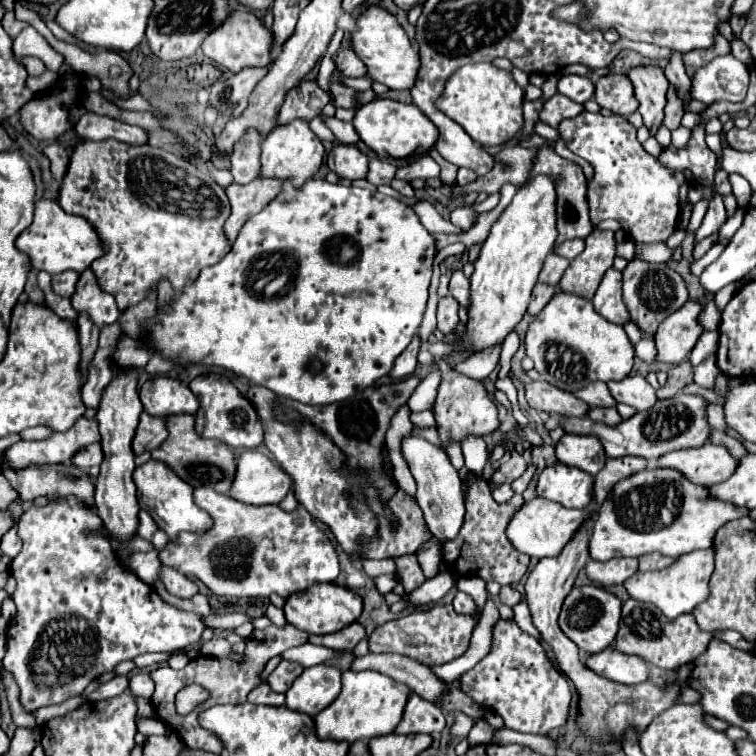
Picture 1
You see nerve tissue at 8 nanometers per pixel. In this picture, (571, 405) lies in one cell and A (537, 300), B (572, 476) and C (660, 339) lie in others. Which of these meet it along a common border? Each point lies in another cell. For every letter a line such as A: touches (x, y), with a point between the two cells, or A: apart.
A: apart
B: apart
C: apart

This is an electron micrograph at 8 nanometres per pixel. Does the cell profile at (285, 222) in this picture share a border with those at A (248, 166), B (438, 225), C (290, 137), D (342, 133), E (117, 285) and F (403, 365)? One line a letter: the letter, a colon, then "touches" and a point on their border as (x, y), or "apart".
A: apart
B: touches (420, 221)
C: touches (300, 186)
D: apart
E: touches (204, 268)
F: touches (400, 354)

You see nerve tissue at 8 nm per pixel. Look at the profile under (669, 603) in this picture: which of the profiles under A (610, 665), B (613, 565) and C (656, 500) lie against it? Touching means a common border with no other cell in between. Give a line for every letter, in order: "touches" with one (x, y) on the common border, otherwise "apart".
A: apart
B: touches (630, 577)
C: touches (692, 551)

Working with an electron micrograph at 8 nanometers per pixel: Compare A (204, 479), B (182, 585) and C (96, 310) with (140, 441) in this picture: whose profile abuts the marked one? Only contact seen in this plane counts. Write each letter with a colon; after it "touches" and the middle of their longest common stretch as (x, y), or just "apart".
A: touches (166, 438)
B: apart
C: apart

